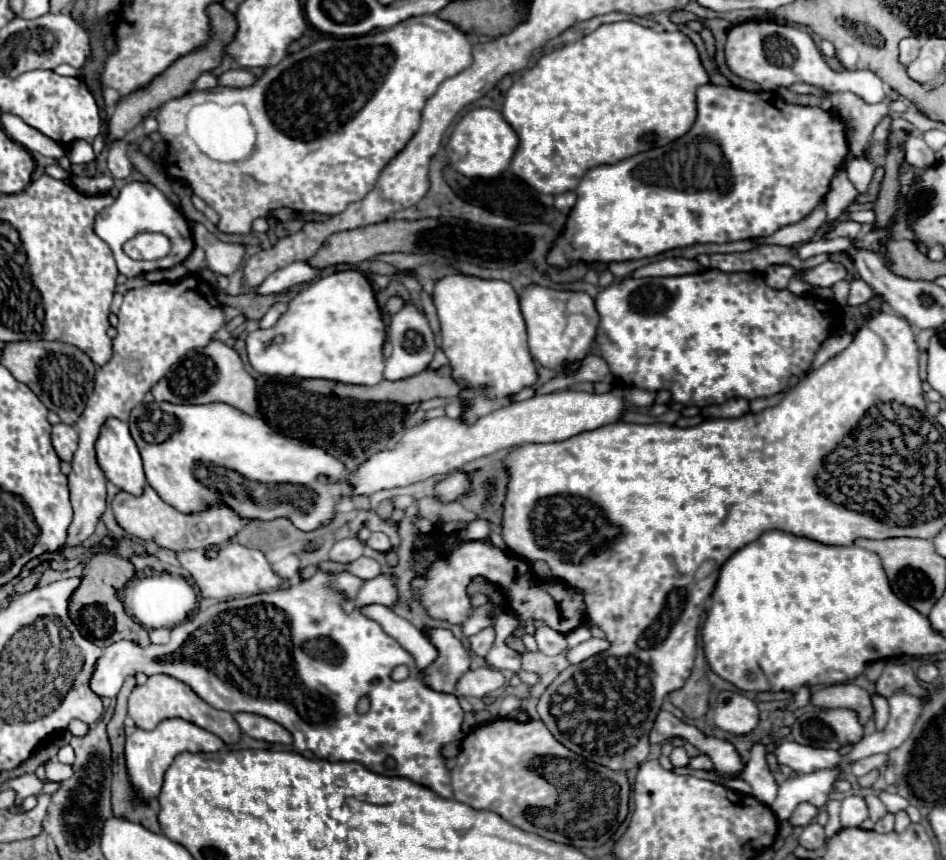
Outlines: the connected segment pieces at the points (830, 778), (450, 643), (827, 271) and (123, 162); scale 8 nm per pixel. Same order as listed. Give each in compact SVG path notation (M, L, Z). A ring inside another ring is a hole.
M818 770L810 774L798 774L780 784L778 798L774 802L774 814L778 820L788 820L800 802L810 802L822 808L828 802L828 794L836 776L838 770Z
M424 626L422 634L438 650L438 658L426 670L422 670L424 684L436 692L454 694L454 686L458 678L470 670L470 662L472 662L470 650L448 628Z
M826 260L824 264L820 264L816 268L804 270L802 278L812 286L832 286L832 284L846 278L846 268L840 262Z
M116 140L110 148L108 148L108 168L112 172L114 178L128 178L132 164L128 160L128 144L124 140Z

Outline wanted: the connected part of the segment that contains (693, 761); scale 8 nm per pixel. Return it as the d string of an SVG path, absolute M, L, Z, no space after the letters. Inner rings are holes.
M700 754L700 756L694 756L694 758L690 758L690 762L688 762L688 768L692 768L692 770L712 770L714 766L712 766L712 760L710 760L708 756Z

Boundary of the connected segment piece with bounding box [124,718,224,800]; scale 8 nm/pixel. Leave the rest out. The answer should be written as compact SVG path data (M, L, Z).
M166 718L154 730L136 728L134 734L130 734L126 738L126 748L124 748L130 782L136 788L138 798L152 800L160 794L162 776L168 770L168 766L172 764L174 756L178 756L180 752L216 752L222 746L224 746L224 742L216 734L202 730L200 726L194 726L192 722L186 722L182 718Z

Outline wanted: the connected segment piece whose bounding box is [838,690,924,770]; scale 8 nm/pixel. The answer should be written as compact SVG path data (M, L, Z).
M898 690L888 698L888 704L890 704L890 722L886 730L864 736L858 744L854 744L850 754L844 756L838 770L842 770L852 760L860 760L878 752L890 752L910 736L916 720L922 716L924 702L914 694Z

